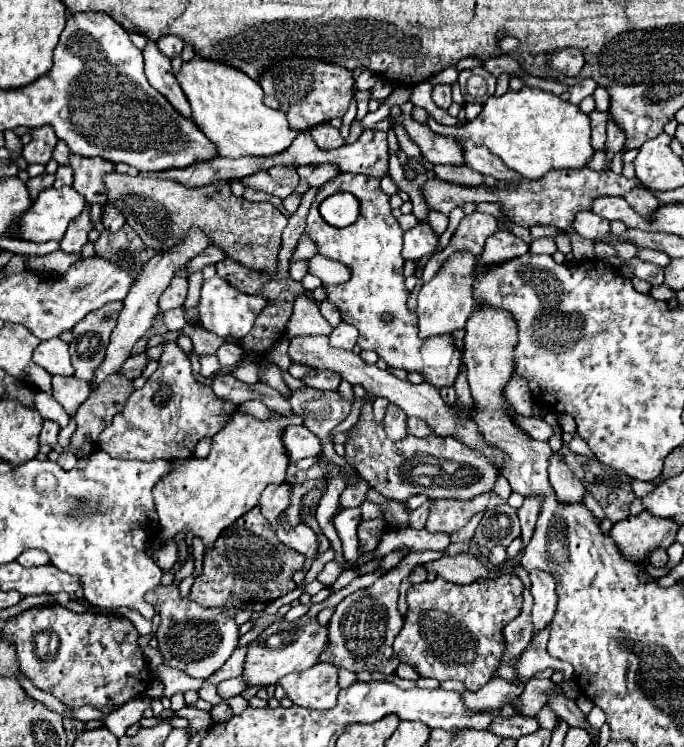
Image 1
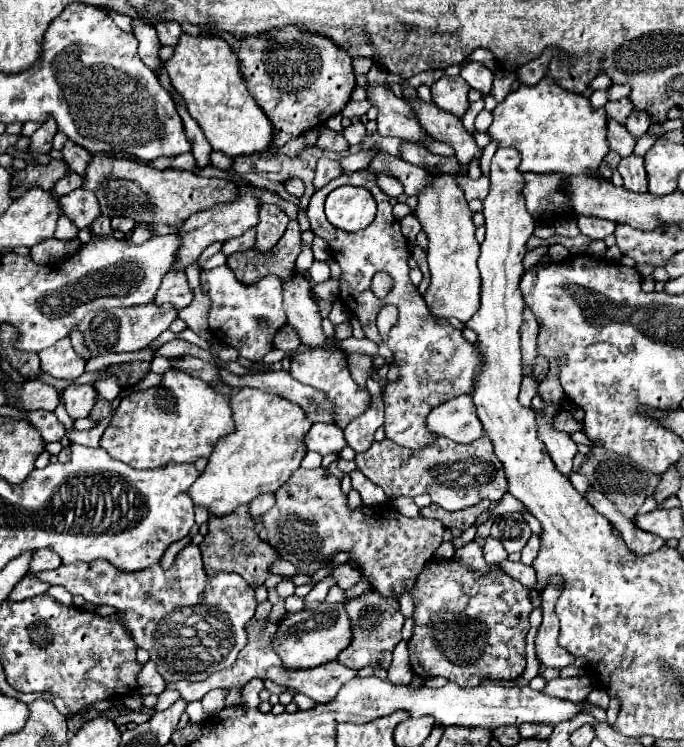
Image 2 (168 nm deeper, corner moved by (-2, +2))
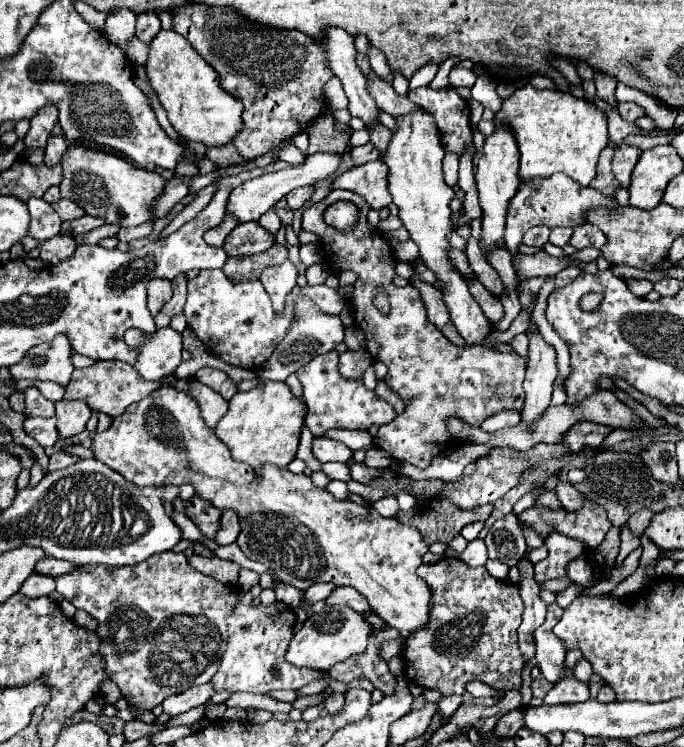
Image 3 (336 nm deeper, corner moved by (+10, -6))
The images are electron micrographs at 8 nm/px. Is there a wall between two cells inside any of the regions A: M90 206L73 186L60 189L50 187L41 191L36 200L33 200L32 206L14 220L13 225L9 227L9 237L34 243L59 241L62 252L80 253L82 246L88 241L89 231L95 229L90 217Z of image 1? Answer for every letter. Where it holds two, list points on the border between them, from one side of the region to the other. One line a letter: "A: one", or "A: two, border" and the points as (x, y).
A: two, border (87, 204), (67, 226), (59, 242)

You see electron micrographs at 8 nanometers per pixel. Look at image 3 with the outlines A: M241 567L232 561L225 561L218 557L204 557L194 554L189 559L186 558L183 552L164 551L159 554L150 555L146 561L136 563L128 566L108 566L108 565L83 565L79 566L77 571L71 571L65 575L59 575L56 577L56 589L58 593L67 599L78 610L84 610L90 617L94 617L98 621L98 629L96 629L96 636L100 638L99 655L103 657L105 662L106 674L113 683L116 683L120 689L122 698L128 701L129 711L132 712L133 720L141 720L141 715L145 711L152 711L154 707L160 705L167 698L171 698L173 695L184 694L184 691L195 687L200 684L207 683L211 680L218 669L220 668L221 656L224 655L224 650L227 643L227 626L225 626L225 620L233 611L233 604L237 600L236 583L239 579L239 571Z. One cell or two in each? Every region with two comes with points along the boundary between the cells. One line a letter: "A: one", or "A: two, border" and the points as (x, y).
A: two, border (187, 559), (187, 562), (200, 573), (215, 578), (225, 585), (233, 585), (235, 587)

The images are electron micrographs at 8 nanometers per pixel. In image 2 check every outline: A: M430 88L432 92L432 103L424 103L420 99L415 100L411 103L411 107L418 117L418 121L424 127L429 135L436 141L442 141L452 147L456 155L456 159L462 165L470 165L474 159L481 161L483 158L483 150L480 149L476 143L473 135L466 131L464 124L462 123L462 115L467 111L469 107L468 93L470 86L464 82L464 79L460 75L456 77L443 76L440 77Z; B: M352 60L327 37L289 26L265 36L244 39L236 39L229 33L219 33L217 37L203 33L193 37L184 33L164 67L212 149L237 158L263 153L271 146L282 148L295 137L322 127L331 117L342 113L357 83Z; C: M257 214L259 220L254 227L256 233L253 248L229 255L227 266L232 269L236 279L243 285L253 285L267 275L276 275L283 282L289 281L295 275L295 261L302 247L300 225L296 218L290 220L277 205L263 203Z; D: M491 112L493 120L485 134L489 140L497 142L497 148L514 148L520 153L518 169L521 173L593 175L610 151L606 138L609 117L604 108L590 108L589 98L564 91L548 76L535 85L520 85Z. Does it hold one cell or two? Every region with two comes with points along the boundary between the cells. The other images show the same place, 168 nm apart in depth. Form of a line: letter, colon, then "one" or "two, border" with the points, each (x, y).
A: two, border (432, 102), (441, 110), (445, 110), (460, 118)
B: two, border (218, 36), (231, 46), (240, 63), (247, 91), (271, 122), (274, 131), (272, 145)
C: two, border (291, 220), (287, 223), (286, 229), (279, 240), (269, 250), (259, 251), (253, 247)
D: one

